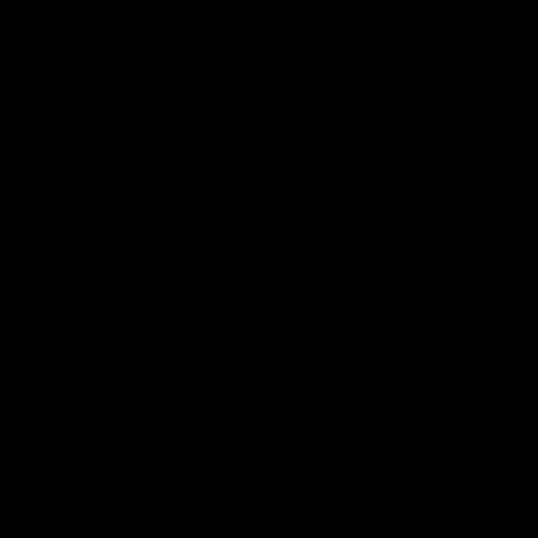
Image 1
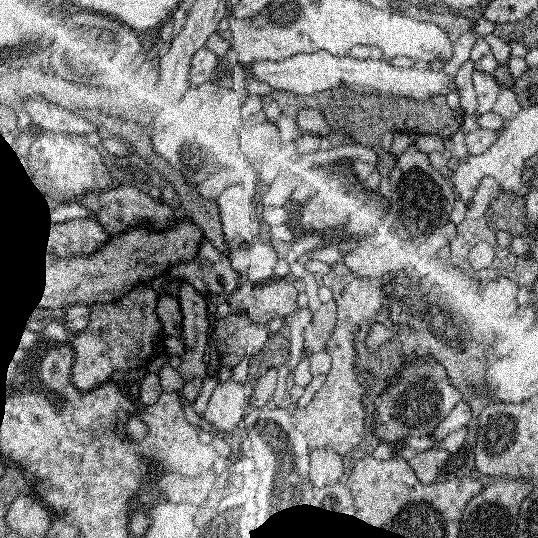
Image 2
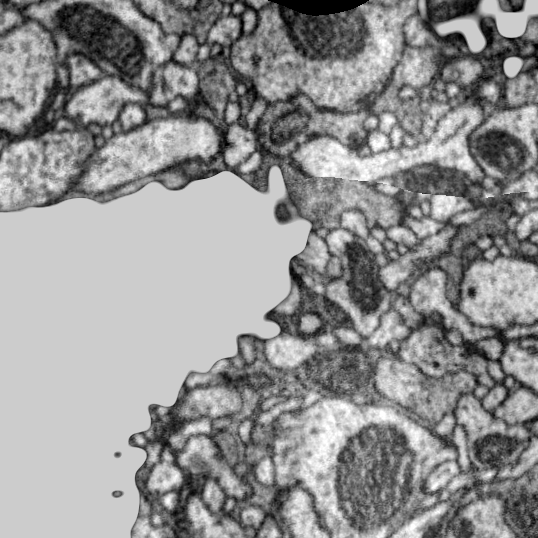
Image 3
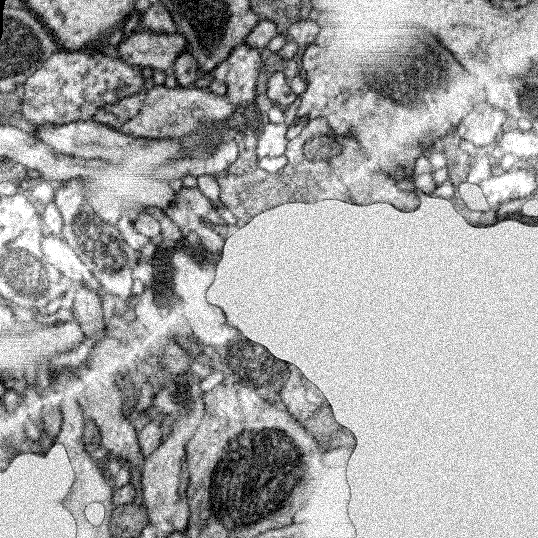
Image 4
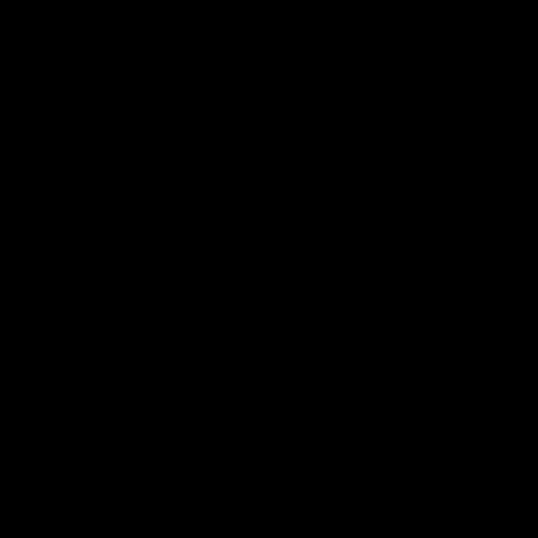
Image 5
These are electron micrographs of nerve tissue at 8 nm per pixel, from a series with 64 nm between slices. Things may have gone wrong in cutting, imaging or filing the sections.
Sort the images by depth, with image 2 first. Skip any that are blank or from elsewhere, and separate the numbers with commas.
2, 3, 4

